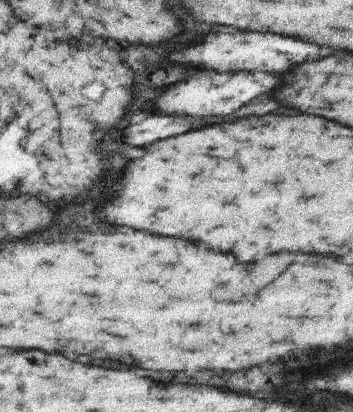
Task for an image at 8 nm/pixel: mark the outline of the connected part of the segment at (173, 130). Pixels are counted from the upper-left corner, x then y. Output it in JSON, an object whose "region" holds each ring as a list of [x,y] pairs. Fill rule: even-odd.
{"region":[[[151,114],[143,122],[131,124],[127,128],[127,144],[131,146],[147,146],[149,142],[157,142],[169,136],[177,136],[189,132],[191,128],[199,128],[199,122],[191,122],[189,118],[173,118],[163,114]]]}

